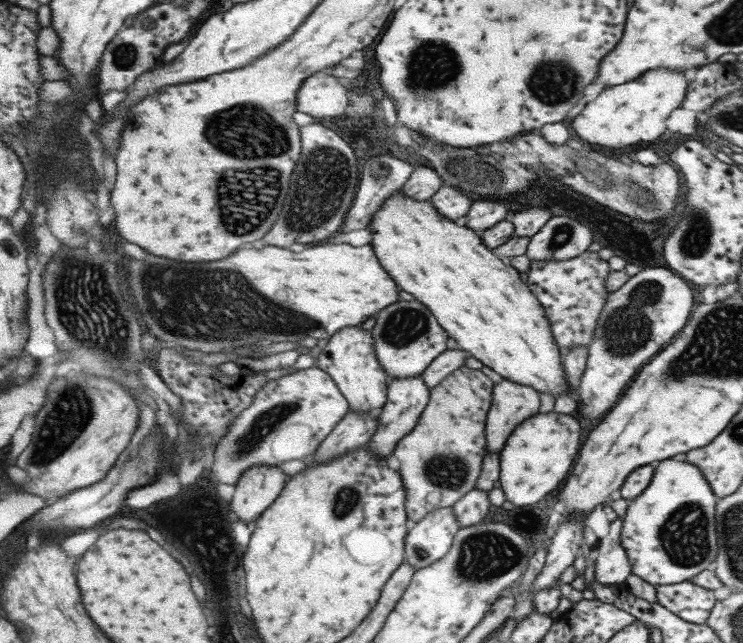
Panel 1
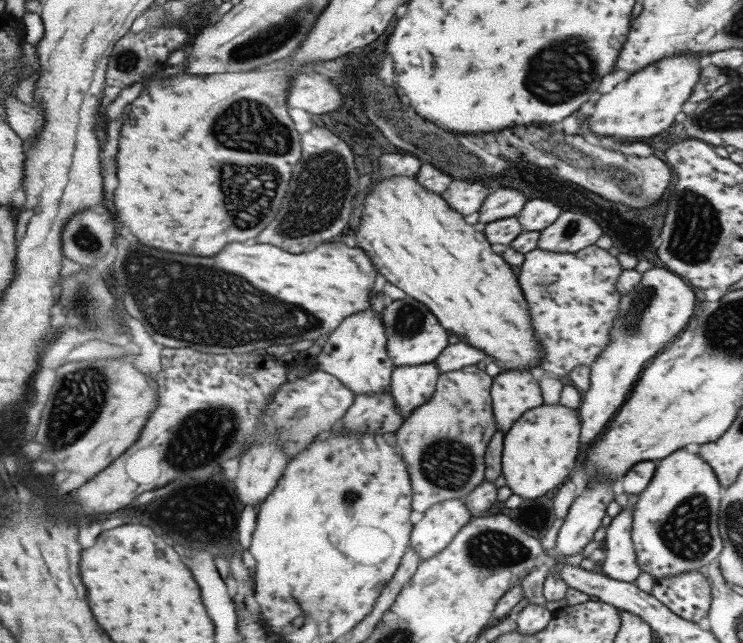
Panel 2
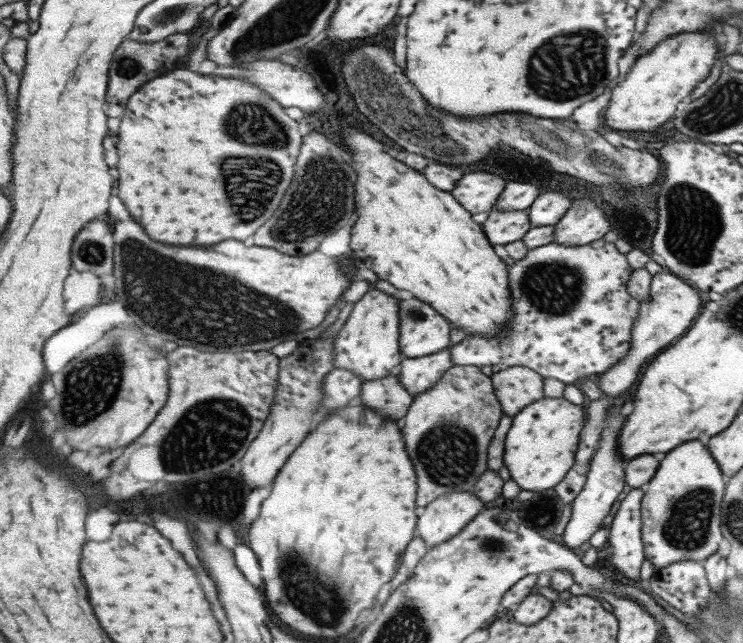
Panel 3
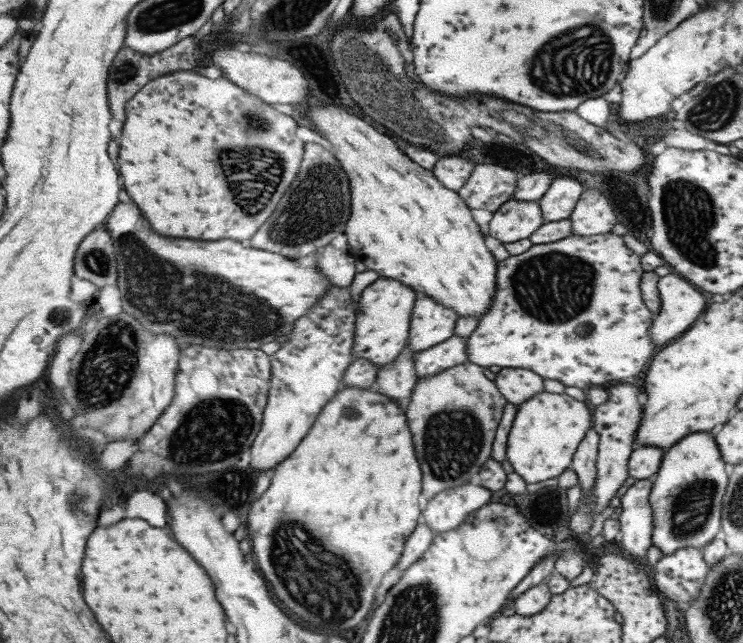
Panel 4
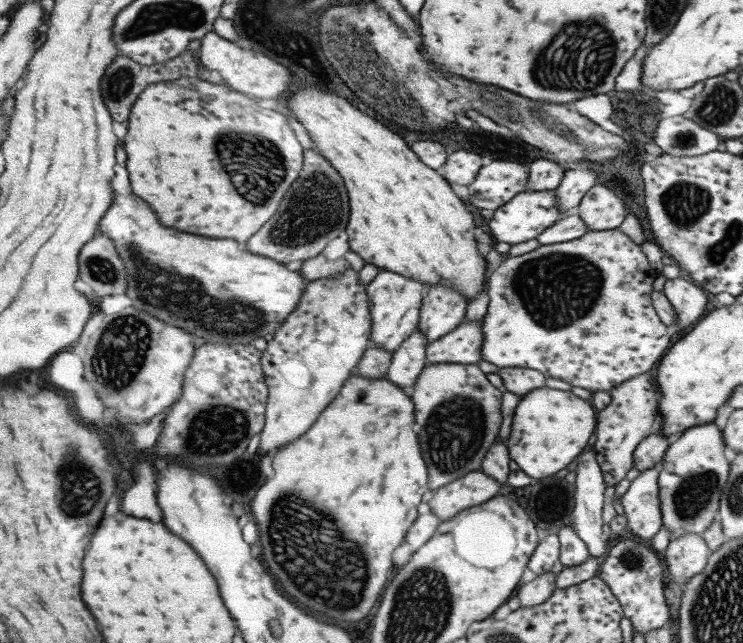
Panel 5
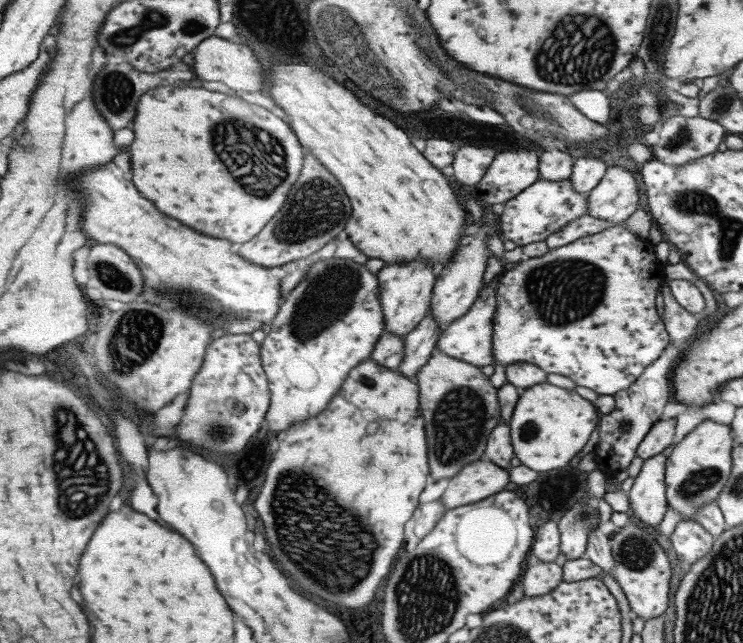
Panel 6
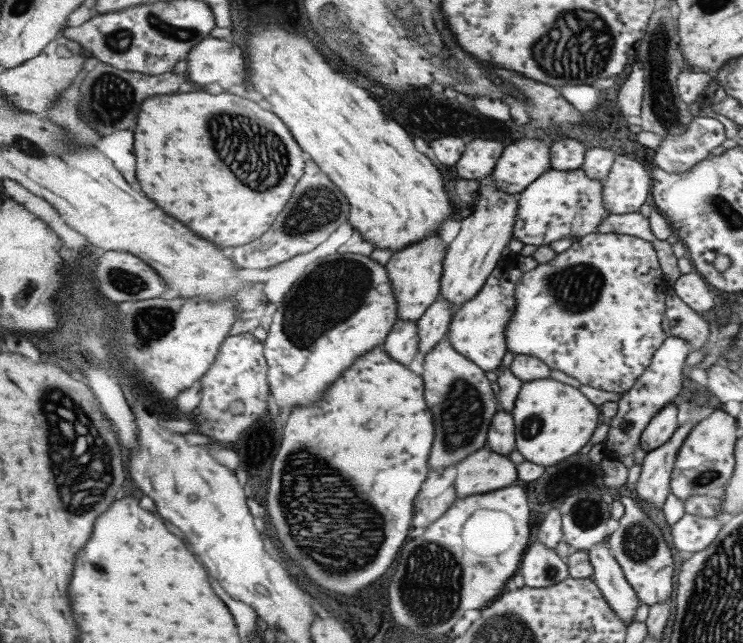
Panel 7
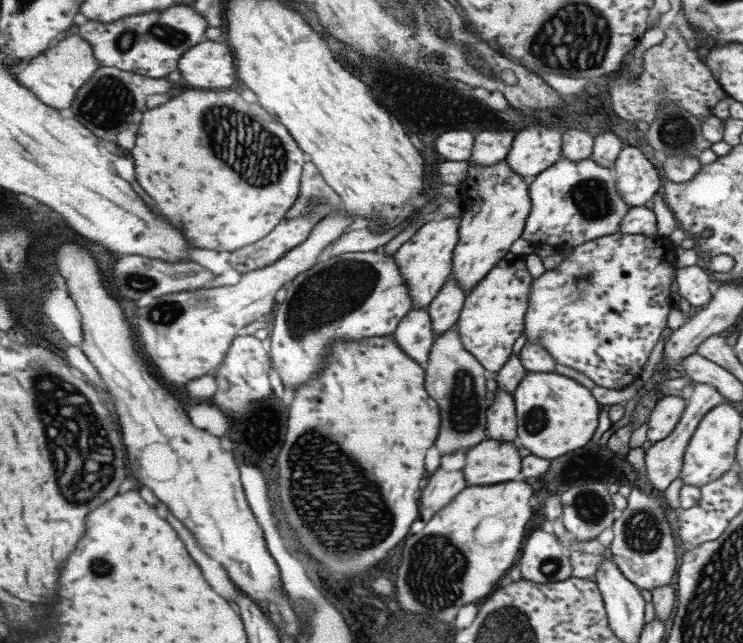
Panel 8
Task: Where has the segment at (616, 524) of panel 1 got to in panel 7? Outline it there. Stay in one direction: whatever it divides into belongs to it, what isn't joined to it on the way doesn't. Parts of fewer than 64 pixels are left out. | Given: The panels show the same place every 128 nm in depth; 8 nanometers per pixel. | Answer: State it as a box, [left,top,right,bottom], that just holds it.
[636,423,692,509]

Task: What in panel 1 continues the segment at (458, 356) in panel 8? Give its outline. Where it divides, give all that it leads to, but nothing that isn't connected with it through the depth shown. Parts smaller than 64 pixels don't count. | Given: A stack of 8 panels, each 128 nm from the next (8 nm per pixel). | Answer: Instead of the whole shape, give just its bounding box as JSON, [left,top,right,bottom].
[393,365,494,523]

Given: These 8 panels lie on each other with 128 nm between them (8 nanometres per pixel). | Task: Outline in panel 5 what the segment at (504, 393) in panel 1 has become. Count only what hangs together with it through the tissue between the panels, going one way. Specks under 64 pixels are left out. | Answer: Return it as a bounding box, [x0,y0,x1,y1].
[499,367,548,398]

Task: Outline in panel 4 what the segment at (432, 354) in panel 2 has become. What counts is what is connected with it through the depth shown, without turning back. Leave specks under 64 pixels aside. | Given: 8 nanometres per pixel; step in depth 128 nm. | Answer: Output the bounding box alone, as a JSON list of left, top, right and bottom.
[409,296,457,352]

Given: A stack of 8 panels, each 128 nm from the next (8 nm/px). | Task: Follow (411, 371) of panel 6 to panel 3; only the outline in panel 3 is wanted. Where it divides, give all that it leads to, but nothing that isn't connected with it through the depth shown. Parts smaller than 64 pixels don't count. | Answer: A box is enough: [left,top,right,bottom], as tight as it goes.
[359,373,414,422]

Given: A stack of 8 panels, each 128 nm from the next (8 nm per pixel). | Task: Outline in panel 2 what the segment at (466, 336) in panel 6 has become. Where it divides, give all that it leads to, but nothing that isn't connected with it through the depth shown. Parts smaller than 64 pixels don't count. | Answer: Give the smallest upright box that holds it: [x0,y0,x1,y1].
[389,361,441,420]

